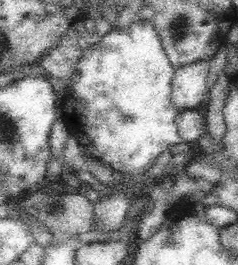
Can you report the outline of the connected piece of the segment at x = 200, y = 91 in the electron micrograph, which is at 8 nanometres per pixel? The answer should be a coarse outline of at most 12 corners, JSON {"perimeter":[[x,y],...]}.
{"perimeter":[[210,62],[180,66],[172,76],[170,100],[194,110],[208,96]]}

